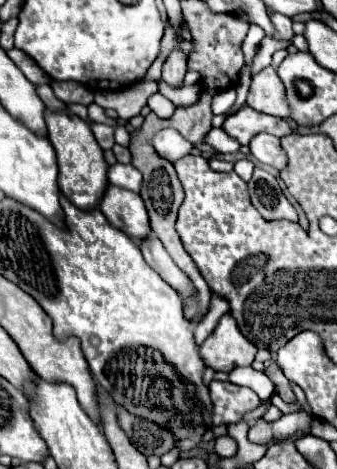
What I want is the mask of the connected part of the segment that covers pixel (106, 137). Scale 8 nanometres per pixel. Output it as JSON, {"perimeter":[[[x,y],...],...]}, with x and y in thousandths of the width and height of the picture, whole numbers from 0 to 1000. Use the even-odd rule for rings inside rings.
{"perimeter":[[[276,262],[270,267],[270,275],[276,275],[276,284],[282,284],[282,292],[288,292],[288,301],[294,301],[294,309],[300,309],[300,318],[329,318],[335,309],[341,309],[341,296],[335,296],[335,275],[323,271],[323,267],[300,267],[300,262]]]}

